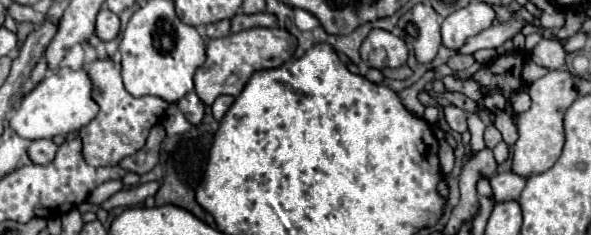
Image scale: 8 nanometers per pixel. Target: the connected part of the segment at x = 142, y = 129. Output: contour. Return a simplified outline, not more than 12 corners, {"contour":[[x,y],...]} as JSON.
{"contour":[[121,66],[89,76],[99,114],[79,130],[89,166],[117,166],[145,146],[167,110],[131,96]]}

